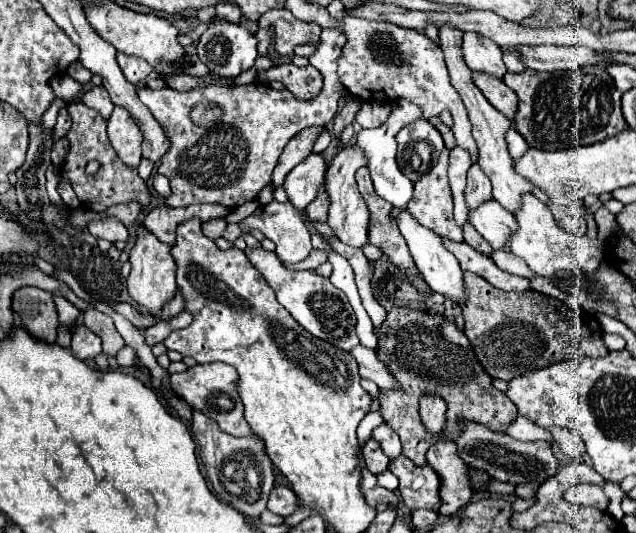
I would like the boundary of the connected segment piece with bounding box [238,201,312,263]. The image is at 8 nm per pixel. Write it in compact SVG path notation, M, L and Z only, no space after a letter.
M272 201L268 205L260 205L250 217L242 219L238 227L244 233L260 229L276 243L276 255L282 263L298 263L312 251L310 231L304 225L302 211L296 211L290 201Z

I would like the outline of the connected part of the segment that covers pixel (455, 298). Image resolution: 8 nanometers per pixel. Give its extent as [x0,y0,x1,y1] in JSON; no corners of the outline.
[398,209,464,305]

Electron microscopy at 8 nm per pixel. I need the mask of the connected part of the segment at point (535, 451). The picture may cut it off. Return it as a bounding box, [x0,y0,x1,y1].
[456,421,560,485]

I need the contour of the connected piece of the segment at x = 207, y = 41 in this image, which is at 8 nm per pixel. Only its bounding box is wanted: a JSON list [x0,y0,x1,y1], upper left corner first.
[196,15,258,77]

